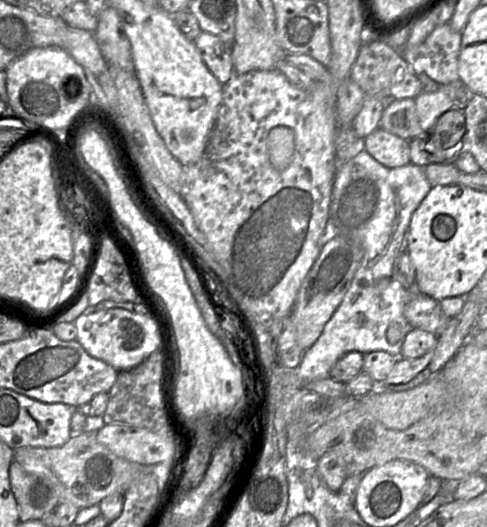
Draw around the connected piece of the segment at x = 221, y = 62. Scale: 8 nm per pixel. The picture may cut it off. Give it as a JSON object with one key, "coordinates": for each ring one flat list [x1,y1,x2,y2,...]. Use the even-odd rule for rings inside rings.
{"coordinates":[[201,31,194,41,200,56,211,73,223,85,234,74,231,46,220,37]]}

